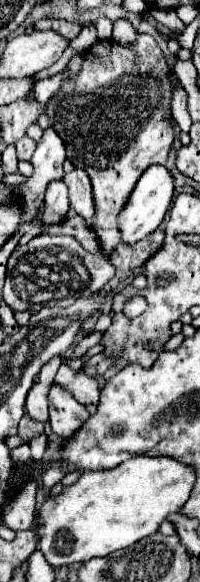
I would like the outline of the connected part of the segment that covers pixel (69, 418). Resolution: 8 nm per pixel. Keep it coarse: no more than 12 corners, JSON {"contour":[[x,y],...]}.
{"contour":[[63,386],[49,388],[53,432],[69,438],[89,418]]}

